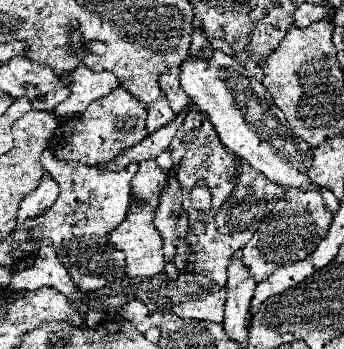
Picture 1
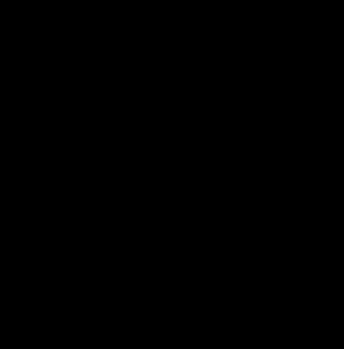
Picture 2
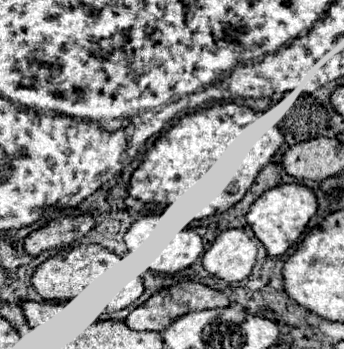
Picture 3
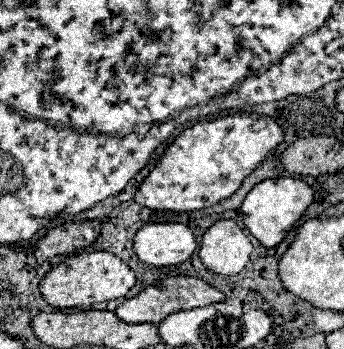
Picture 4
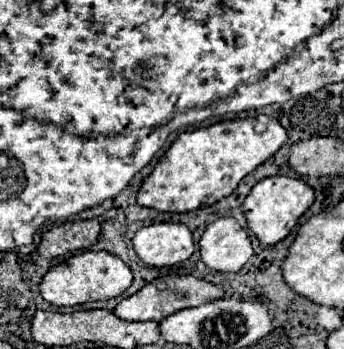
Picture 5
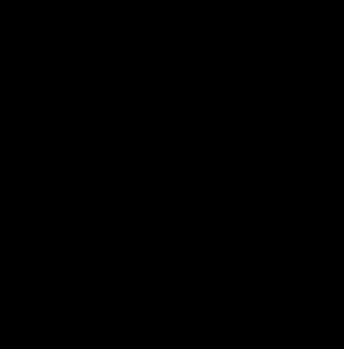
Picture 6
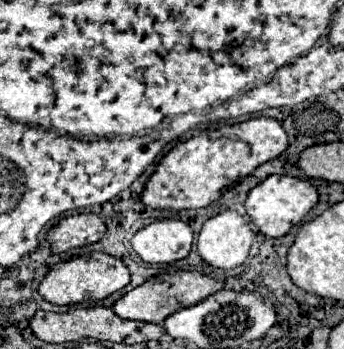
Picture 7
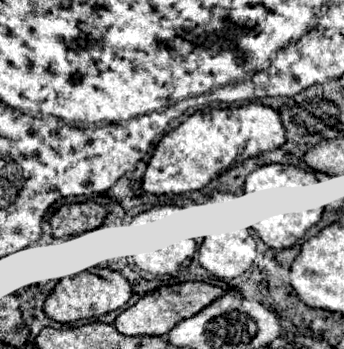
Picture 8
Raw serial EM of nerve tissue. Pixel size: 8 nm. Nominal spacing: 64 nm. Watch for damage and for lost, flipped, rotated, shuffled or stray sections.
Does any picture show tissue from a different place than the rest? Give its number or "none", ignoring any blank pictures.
1

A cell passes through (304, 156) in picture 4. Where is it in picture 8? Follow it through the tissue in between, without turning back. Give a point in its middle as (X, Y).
(339, 158)

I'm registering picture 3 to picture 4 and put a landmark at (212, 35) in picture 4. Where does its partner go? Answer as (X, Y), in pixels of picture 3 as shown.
(201, 25)

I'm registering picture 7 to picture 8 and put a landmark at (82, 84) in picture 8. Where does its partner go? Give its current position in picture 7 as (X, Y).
(85, 99)

